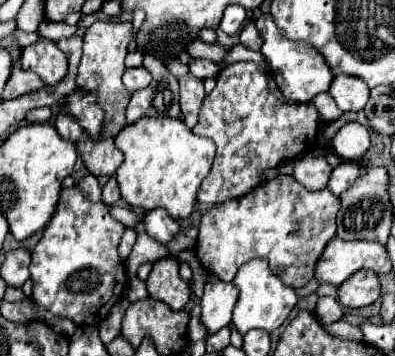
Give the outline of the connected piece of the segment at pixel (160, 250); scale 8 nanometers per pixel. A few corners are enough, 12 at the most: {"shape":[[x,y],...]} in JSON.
{"shape":[[139,233],[125,263],[129,277],[145,261],[157,261],[169,253],[167,245]]}

